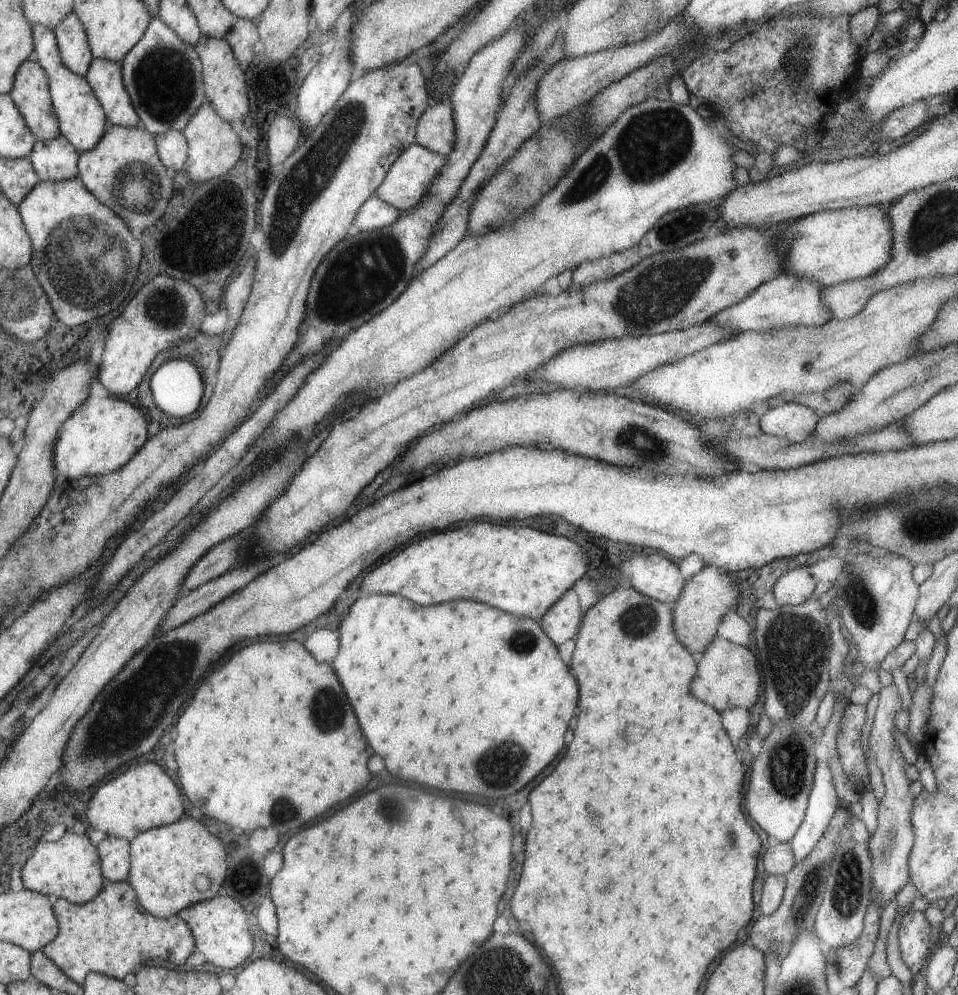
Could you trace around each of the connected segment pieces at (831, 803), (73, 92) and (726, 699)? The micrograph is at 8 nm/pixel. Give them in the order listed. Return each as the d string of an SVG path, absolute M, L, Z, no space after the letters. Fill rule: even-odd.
M818 760L805 817L794 838L790 841L796 862L808 856L811 848L814 848L824 834L827 824L840 804L830 766L828 762L820 763Z
M41 24L31 25L33 41L35 44L34 60L40 63L44 72L48 75L49 89L61 128L61 133L81 152L90 150L98 144L105 133L108 120L105 110L96 98L87 78L72 72L62 60L57 45L57 36L53 30Z
M716 636L706 647L697 665L698 670L692 679L690 690L700 702L710 704L719 713L734 707L742 707L750 711L750 708L756 704L762 678L758 672L756 658L750 649Z

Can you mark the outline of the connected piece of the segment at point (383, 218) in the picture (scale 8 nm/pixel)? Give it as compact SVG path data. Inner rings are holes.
M377 196L368 197L355 216L356 226L361 231L376 230L394 222L401 212Z

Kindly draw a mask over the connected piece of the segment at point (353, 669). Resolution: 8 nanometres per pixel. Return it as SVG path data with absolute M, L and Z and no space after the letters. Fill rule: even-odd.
M375 594L360 597L348 609L348 617L338 628L340 631L339 653L332 661L346 694L350 696L354 710L362 722L362 730L372 750L384 758L386 768L392 776L398 776L406 782L418 782L432 788L442 788L460 794L476 794L486 798L502 798L522 790L534 776L538 776L564 748L564 734L568 730L568 722L574 716L578 706L578 684L570 675L570 666L560 656L557 645L544 632L541 625L528 617L500 612L488 604L470 602L470 600L452 600L438 606L418 606L410 600L398 595Z

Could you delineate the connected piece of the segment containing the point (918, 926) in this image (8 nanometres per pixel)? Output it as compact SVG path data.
M907 911L899 929L901 957L912 974L917 975L932 954L930 944L931 924L922 911Z

